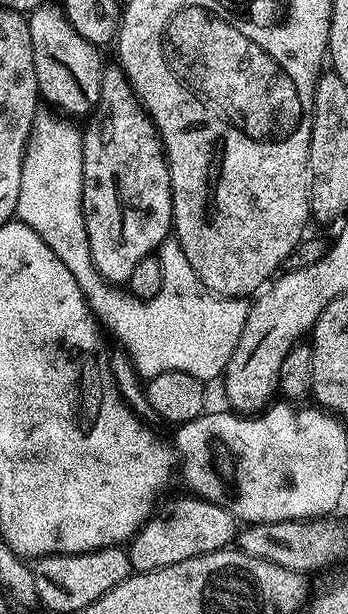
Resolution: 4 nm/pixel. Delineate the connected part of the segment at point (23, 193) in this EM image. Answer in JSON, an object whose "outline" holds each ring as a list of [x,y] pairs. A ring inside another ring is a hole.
{"outline":[[[38,115],[33,121],[33,128],[29,132],[29,141],[25,144],[25,157],[19,178],[19,198],[17,199],[16,219],[22,224],[31,226],[47,246],[71,270],[75,282],[79,282],[79,290],[89,301],[98,321],[119,338],[122,349],[136,366],[142,379],[148,380],[156,374],[163,374],[167,370],[183,370],[183,374],[191,374],[195,378],[206,382],[220,377],[224,373],[231,354],[235,354],[235,346],[243,334],[243,326],[247,322],[250,301],[240,296],[218,296],[217,293],[203,286],[199,274],[191,270],[191,262],[187,262],[187,254],[183,254],[183,246],[179,246],[176,238],[162,242],[155,255],[159,266],[163,270],[163,290],[155,294],[150,300],[139,300],[128,293],[117,289],[105,282],[93,265],[91,246],[87,238],[87,226],[81,209],[81,191],[83,190],[83,150],[81,149],[80,131],[76,132],[64,119],[56,115]]]}

